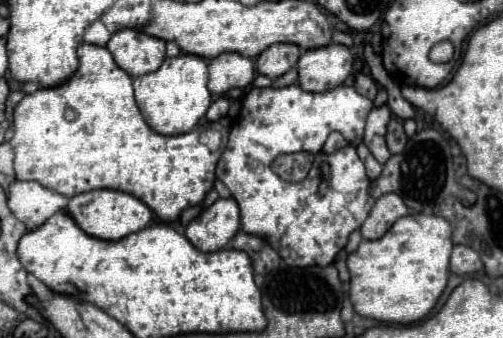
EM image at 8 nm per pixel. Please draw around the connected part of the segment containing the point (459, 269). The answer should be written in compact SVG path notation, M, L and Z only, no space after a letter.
M455 245L453 253L451 253L451 273L457 275L467 275L467 273L475 273L481 271L483 263L477 255L477 251L473 251L467 245Z

